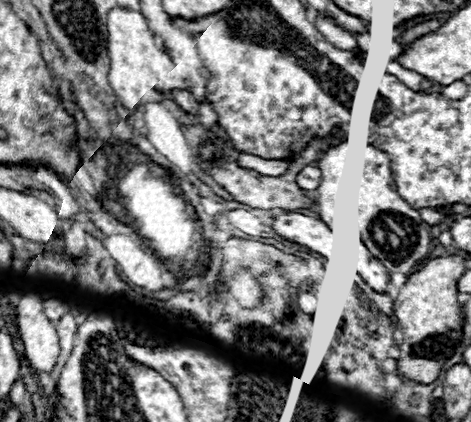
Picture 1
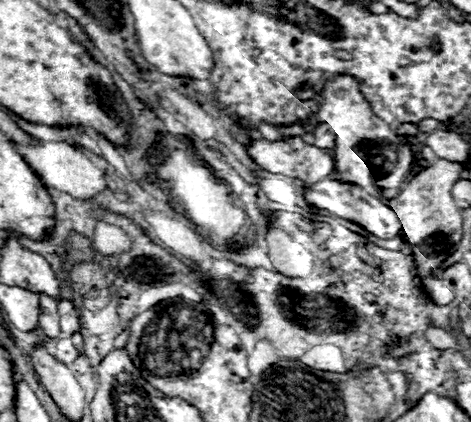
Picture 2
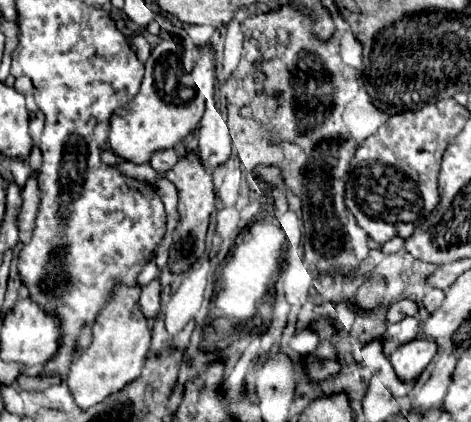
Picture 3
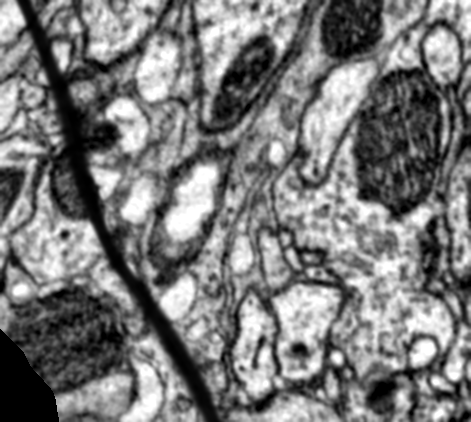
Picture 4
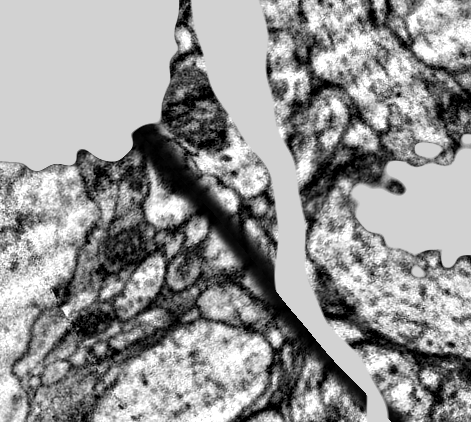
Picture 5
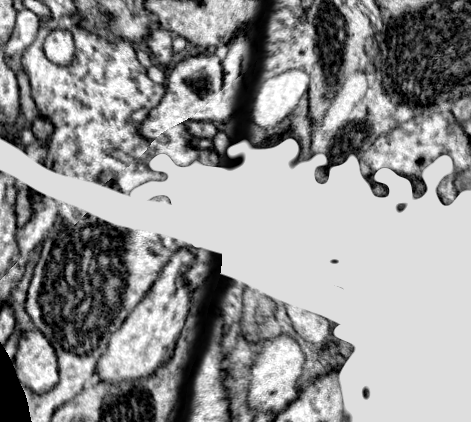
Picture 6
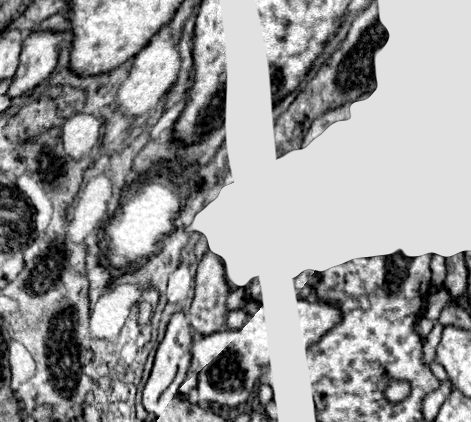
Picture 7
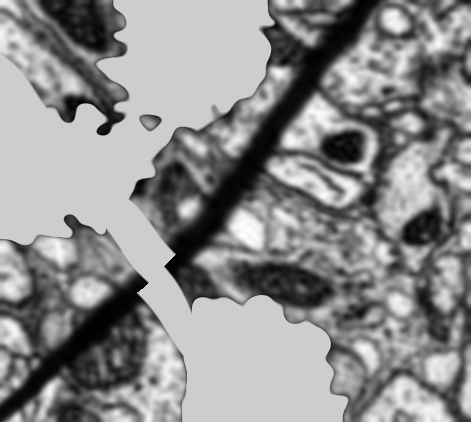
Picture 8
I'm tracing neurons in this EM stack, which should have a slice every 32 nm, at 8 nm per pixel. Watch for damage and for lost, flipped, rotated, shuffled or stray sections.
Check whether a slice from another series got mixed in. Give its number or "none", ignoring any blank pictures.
5

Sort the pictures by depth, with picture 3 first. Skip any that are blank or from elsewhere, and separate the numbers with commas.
3, 1, 2, 7, 8, 6, 4

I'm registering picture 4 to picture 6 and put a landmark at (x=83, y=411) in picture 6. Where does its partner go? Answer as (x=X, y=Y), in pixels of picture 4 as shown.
(x=394, y=17)

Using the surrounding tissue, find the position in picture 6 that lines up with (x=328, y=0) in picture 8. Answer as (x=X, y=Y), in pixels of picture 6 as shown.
(x=2, y=207)

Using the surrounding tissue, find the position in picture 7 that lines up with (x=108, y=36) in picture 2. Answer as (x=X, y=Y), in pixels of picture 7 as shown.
(x=332, y=74)

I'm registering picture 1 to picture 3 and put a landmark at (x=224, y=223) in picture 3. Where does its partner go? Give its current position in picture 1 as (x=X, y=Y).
(x=210, y=202)

